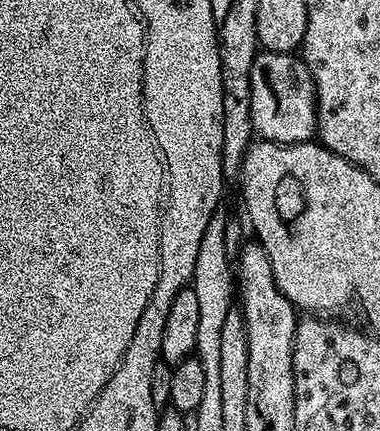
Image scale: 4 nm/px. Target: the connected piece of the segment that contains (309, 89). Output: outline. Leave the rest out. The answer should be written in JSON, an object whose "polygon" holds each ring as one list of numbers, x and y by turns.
{"polygon":[[257,52,254,63,248,72,250,75,250,119,252,132,257,138,273,141,279,145,300,145,312,141,316,131,316,85,312,81,312,72,299,56,291,53]]}

